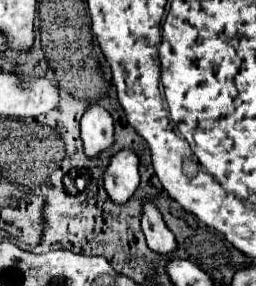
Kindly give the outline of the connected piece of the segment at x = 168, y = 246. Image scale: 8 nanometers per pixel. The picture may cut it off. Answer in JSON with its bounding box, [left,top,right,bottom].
[141,200,177,254]

